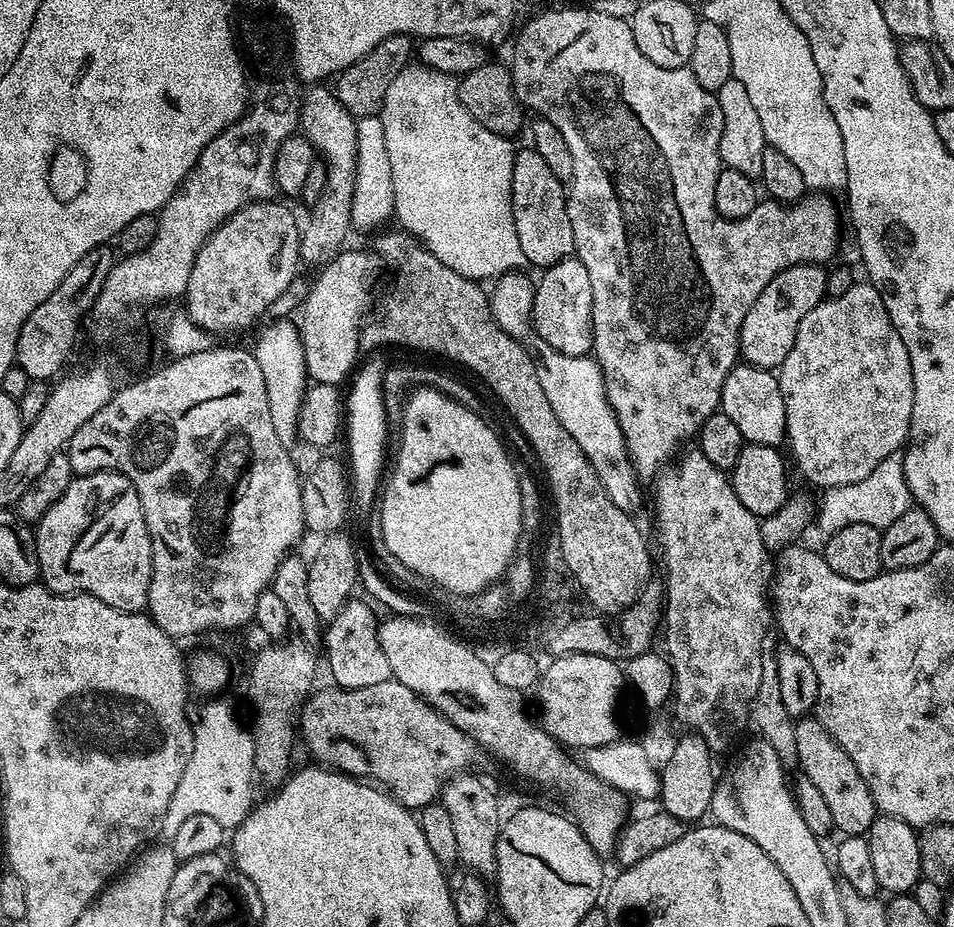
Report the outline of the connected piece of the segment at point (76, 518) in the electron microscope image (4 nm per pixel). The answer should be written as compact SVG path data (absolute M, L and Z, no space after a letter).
M120 472L77 475L70 486L66 486L66 494L62 494L62 498L58 498L58 502L54 502L35 525L34 535L43 587L52 592L93 596L106 602L106 606L114 606L123 612L144 612L147 609L152 577L152 543L138 490L134 490L130 478Z

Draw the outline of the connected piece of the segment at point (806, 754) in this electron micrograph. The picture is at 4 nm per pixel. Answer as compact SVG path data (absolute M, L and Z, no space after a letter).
M815 718L796 720L796 737L798 738L798 758L796 764L801 768L803 779L814 782L814 786L822 793L827 808L830 809L832 827L844 836L864 836L876 820L878 809L866 782L862 782L862 774L858 774L858 766L850 762L850 754L830 738L830 734Z

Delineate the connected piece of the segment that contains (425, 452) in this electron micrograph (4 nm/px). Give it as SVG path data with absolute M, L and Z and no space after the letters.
M417 387L407 402L404 425L400 428L400 453L384 501L378 504L382 536L390 554L433 585L445 588L450 594L477 595L503 577L516 553L516 544L522 540L518 469L479 411L472 411L459 400L452 400L431 387Z

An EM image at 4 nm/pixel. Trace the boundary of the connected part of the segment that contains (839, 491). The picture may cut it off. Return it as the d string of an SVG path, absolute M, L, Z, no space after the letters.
M899 451L887 456L861 482L825 489L821 496L823 498L816 508L816 524L819 524L824 533L831 534L852 524L870 525L884 531L912 504L905 482L903 453Z

